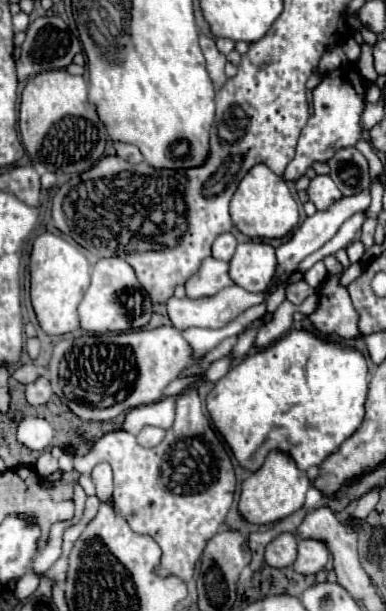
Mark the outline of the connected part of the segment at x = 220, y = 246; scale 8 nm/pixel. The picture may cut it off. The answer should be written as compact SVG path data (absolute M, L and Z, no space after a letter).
M225 232L225 234L217 236L217 240L213 242L213 256L229 262L235 254L235 248L237 248L237 238L231 232Z

